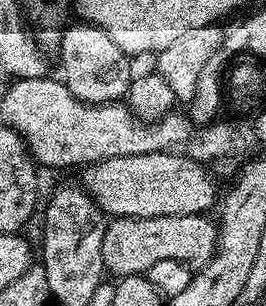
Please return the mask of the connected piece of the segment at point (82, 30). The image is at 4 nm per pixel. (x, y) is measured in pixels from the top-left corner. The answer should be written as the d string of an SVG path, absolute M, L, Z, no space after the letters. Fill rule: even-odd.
M77 21L66 26L59 35L59 56L61 55L62 85L79 101L84 103L115 103L124 100L135 74L130 56L126 55L103 29L91 23Z

